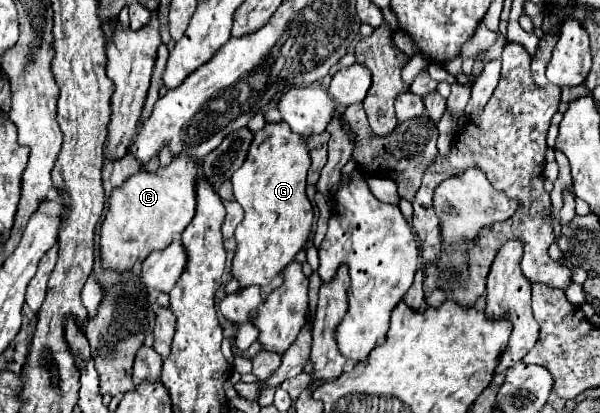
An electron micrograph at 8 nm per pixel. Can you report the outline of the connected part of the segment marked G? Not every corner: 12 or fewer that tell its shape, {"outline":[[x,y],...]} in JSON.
{"outline":[[267,123],[231,177],[231,275],[275,291],[305,247],[309,149]]}

